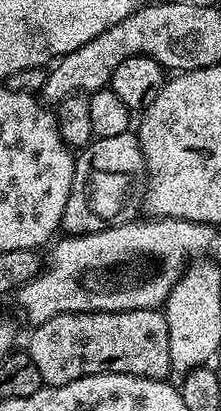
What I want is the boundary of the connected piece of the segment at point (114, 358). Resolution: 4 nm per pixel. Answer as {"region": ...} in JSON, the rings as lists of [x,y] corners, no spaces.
{"region":[[[135,308],[134,310],[126,310],[125,312],[63,312],[57,316],[51,316],[49,320],[35,325],[31,330],[33,331],[32,337],[29,338],[28,345],[26,345],[28,357],[32,360],[34,366],[38,366],[38,374],[42,374],[45,385],[54,388],[74,382],[78,378],[101,376],[107,372],[126,374],[127,376],[144,376],[147,380],[163,380],[172,372],[172,367],[170,366],[170,334],[168,333],[168,323],[163,311],[155,308]]]}

